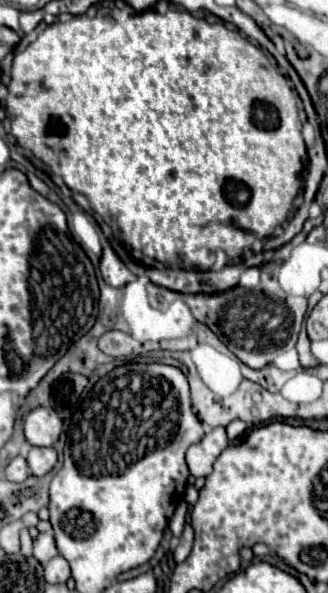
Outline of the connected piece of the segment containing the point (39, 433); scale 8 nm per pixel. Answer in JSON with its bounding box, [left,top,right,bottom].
[25,407,63,447]

